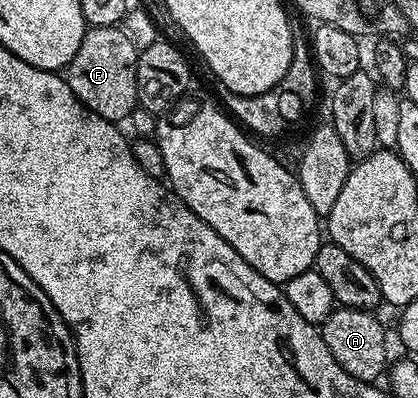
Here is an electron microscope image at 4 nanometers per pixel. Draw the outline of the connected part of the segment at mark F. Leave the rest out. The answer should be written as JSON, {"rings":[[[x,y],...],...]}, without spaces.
{"rings":[[[98,25],[85,32],[74,59],[66,67],[66,80],[74,95],[90,111],[102,115],[102,119],[121,123],[132,112],[137,112],[138,83],[136,59],[138,50],[126,39],[123,28],[115,25]]]}

